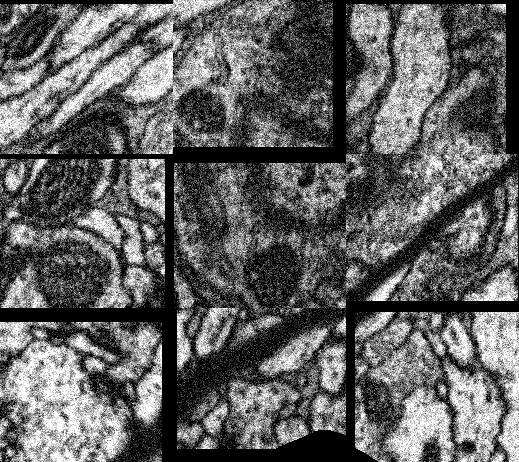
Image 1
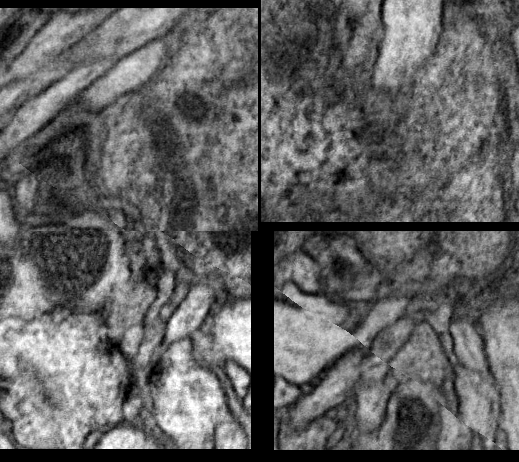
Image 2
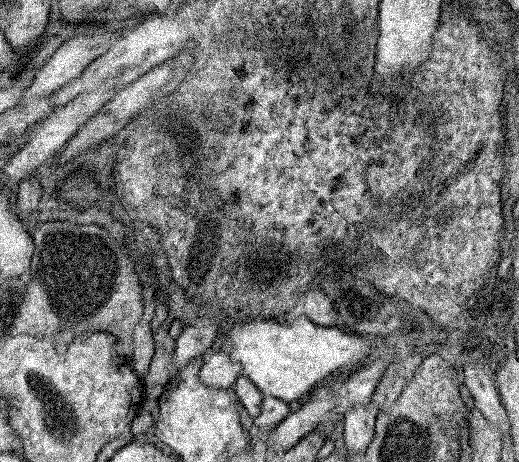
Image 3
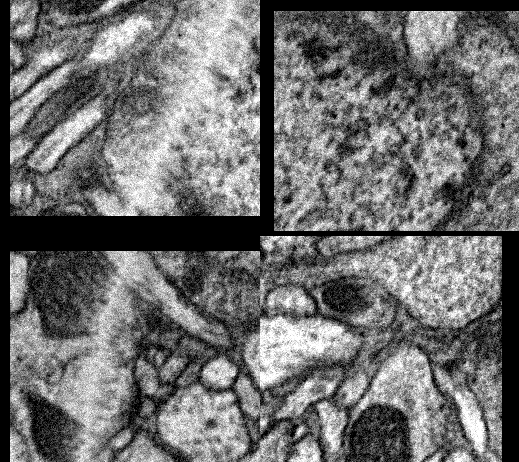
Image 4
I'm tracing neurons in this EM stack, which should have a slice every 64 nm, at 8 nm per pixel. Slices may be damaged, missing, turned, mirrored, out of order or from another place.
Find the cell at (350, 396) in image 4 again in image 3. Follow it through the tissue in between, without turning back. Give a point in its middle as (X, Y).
(398, 375)

